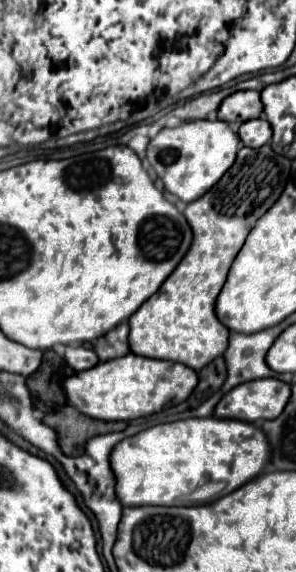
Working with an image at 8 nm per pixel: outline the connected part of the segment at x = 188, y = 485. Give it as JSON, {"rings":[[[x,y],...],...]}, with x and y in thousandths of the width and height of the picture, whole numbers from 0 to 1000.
{"rings":[[[632,731],[571,741],[530,741],[395,776],[375,794],[382,825],[395,832],[395,867],[416,885],[618,885],[652,857],[699,843],[760,843],[747,867],[801,857],[895,822],[909,811],[909,773],[895,755],[848,738],[760,731]]]}

